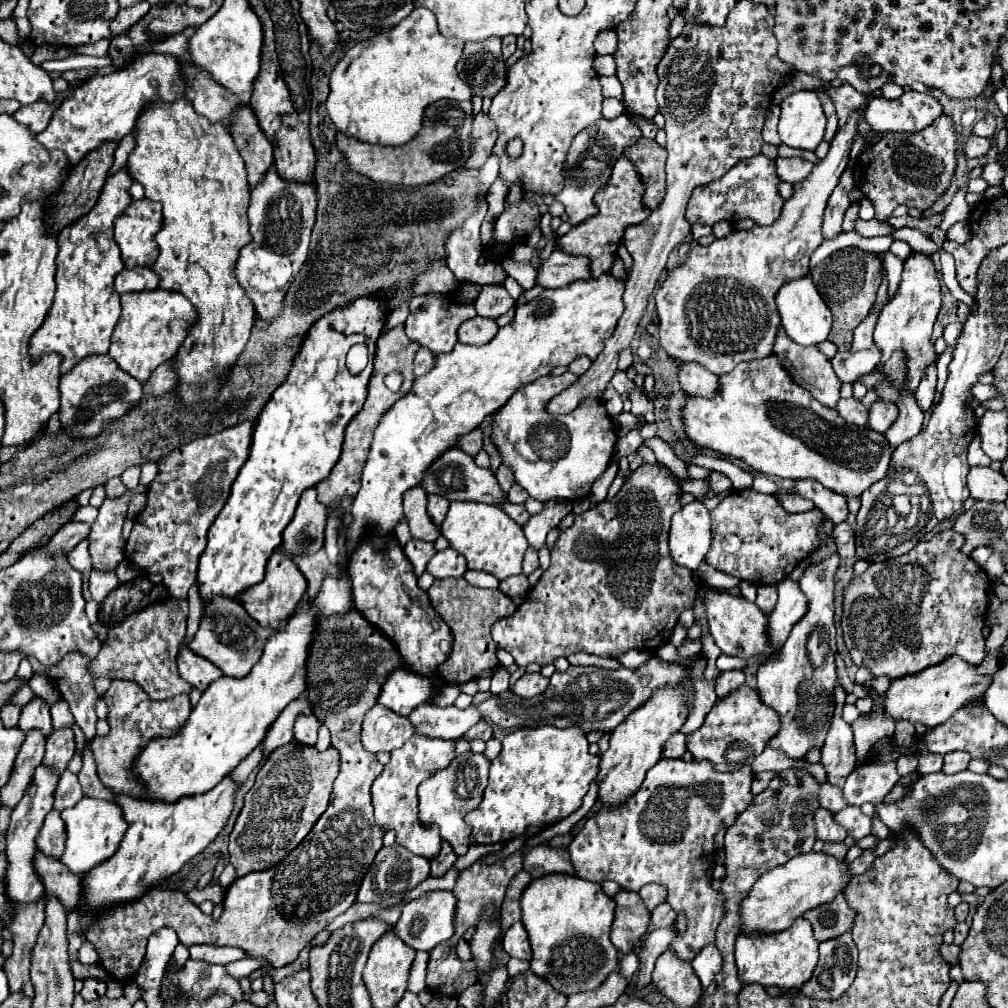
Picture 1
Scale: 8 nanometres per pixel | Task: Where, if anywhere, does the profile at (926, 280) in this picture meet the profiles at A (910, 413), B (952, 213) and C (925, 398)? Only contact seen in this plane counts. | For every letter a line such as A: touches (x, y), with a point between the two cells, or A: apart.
A: touches (903, 392)
B: apart
C: touches (923, 376)

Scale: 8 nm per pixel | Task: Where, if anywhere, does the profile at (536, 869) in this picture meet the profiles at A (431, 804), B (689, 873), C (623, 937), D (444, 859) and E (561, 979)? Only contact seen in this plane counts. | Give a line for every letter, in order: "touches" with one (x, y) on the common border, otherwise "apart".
A: apart
B: touches (570, 860)
C: apart
D: apart
E: touches (554, 873)

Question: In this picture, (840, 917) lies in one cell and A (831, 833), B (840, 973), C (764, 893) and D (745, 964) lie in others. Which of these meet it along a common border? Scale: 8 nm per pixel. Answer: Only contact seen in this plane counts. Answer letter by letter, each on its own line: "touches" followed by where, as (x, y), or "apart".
A: apart
B: touches (835, 936)
C: touches (822, 904)
D: touches (811, 927)

